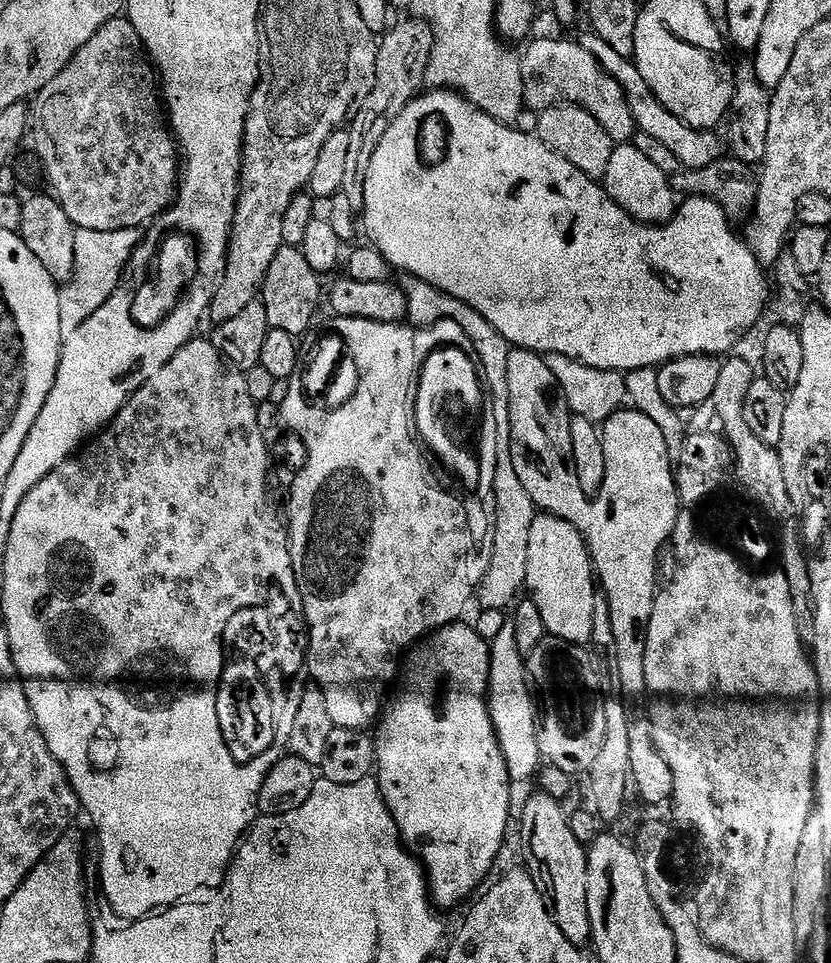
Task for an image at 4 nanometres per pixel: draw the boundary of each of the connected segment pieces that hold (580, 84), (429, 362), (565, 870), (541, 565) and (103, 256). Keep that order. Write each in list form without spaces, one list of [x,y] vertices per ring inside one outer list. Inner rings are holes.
[[[575,39],[535,40],[520,56],[525,109],[541,113],[545,108],[555,108],[557,104],[576,104],[598,118],[602,130],[610,134],[613,145],[629,143],[638,131],[634,114],[630,114],[628,105],[624,103],[620,87],[596,61],[594,54],[590,54],[590,50],[583,48]]]
[[[448,346],[440,348],[421,361],[419,386],[415,398],[415,424],[420,442],[423,447],[435,458],[442,462],[443,466],[453,475],[455,481],[461,481],[473,486],[481,485],[481,470],[477,453],[462,444],[461,440],[450,430],[446,418],[448,402],[458,400],[466,406],[479,404],[484,390],[480,372],[469,352],[460,348]]]
[[[537,791],[537,796],[532,796],[524,804],[524,813],[520,816],[520,840],[524,843],[524,860],[526,871],[536,879],[538,890],[544,896],[546,906],[550,910],[550,914],[554,918],[554,922],[558,922],[558,930],[562,930],[562,934],[566,934],[566,938],[570,938],[570,942],[577,946],[584,946],[591,941],[592,931],[590,930],[590,910],[586,906],[586,874],[588,873],[588,848],[574,836],[574,831],[571,829],[571,822],[569,816],[564,813],[564,808],[561,801],[555,800],[554,797],[549,796],[545,791]]]
[[[537,514],[530,526],[530,546],[526,557],[526,592],[542,614],[544,631],[571,644],[587,645],[594,630],[594,598],[598,591],[598,577],[592,566],[592,555],[580,531],[555,514]]]
[[[76,228],[74,238],[74,270],[71,280],[60,288],[60,330],[67,334],[78,330],[88,316],[92,316],[117,291],[124,267],[134,260],[140,244],[140,228],[118,230],[88,230]]]

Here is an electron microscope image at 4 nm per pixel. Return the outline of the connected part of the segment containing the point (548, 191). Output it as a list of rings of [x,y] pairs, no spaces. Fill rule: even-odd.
[[[424,90],[413,96],[390,121],[374,150],[366,173],[362,220],[368,231],[367,243],[380,251],[388,265],[393,269],[401,268],[401,273],[417,276],[430,286],[466,302],[478,310],[478,314],[482,314],[482,318],[486,318],[486,322],[490,322],[490,326],[494,326],[494,330],[498,330],[498,334],[502,334],[509,345],[541,354],[562,354],[598,370],[627,374],[639,368],[656,368],[680,356],[723,357],[733,351],[731,348],[766,312],[770,300],[770,280],[769,277],[768,280],[764,277],[765,265],[757,262],[738,232],[732,229],[735,227],[730,223],[728,215],[713,200],[693,196],[685,201],[685,204],[683,201],[677,207],[675,216],[664,224],[643,224],[626,214],[622,206],[608,197],[603,183],[582,174],[578,166],[566,162],[562,154],[542,143],[539,136],[520,133],[513,126],[503,124],[501,120],[480,111],[458,92]]]

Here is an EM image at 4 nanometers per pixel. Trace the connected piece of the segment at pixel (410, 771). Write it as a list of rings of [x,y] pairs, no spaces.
[[[457,622],[448,624],[444,628],[437,628],[435,632],[425,636],[407,653],[402,664],[402,671],[398,676],[398,683],[395,685],[395,688],[397,687],[396,697],[392,701],[389,699],[383,705],[382,715],[374,728],[374,743],[376,745],[374,775],[380,784],[380,793],[398,826],[404,847],[422,861],[430,899],[433,905],[440,910],[462,903],[491,874],[492,867],[495,866],[496,859],[500,856],[504,835],[508,832],[508,811],[512,808],[512,787],[514,787],[508,774],[508,762],[500,749],[496,728],[492,724],[488,709],[488,679],[490,678],[492,650],[489,641],[483,640],[471,623],[464,623]]]

